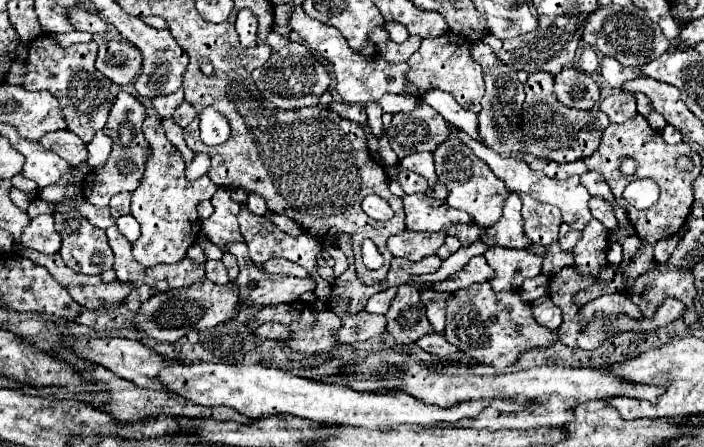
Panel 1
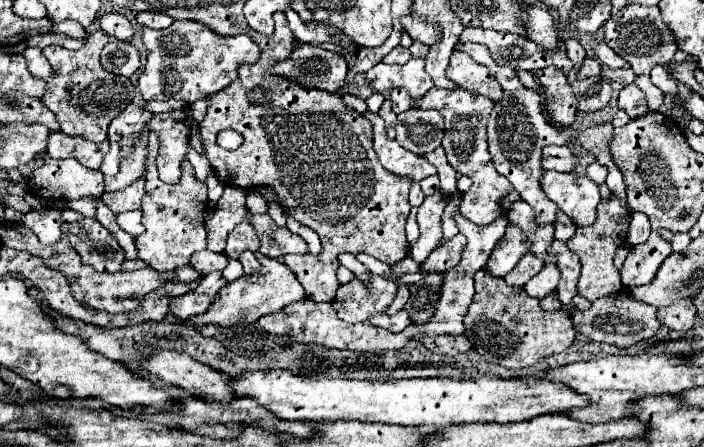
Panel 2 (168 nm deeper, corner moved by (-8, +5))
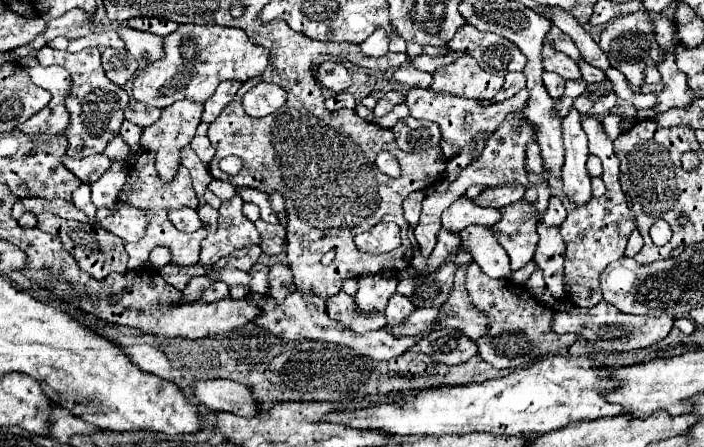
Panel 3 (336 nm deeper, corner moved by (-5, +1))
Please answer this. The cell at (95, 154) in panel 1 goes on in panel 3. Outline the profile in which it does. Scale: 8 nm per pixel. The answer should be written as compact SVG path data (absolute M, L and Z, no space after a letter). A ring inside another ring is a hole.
M115 161L99 181L91 183L91 203L97 209L111 207L117 201L125 181L127 181L127 163Z

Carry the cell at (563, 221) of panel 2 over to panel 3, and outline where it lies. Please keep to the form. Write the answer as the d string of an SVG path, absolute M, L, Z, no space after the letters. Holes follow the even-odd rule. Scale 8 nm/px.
M551 197L551 199L549 199L549 207L545 209L541 221L543 221L545 225L559 227L559 225L565 221L565 217L567 217L567 211L565 211L565 207L561 205L561 201L559 201L557 197Z

